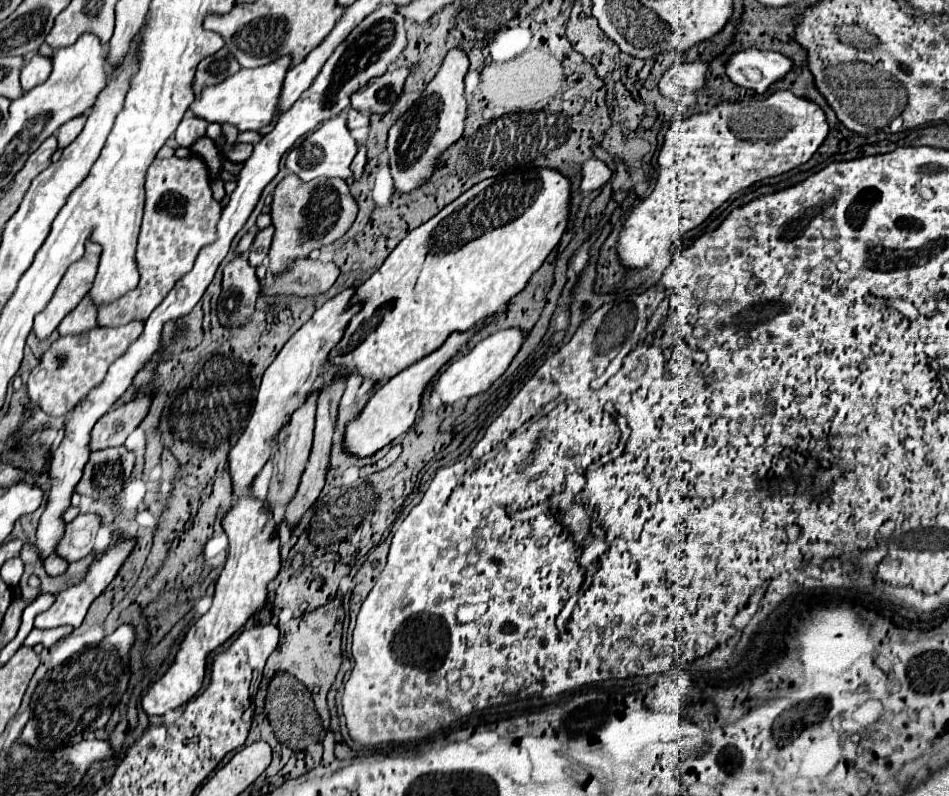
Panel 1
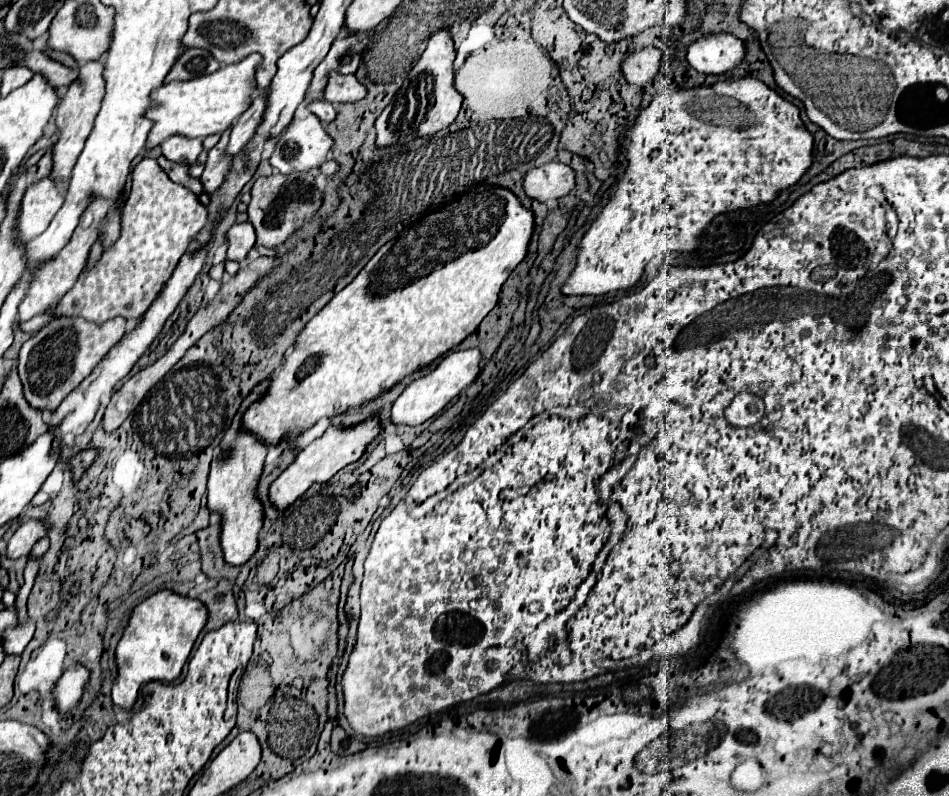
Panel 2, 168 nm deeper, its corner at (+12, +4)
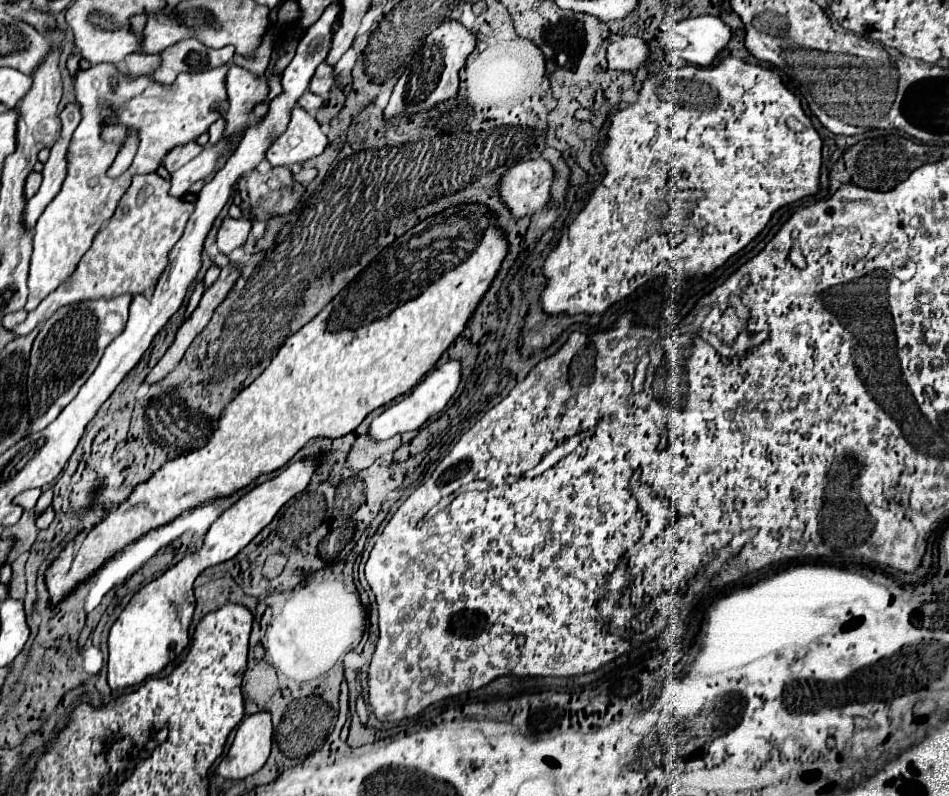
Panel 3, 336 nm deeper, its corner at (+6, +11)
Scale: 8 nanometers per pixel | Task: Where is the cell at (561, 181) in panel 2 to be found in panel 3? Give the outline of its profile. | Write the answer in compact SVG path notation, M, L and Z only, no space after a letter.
M534 159L510 167L498 181L500 201L510 209L514 221L540 211L550 199L554 171L548 161Z

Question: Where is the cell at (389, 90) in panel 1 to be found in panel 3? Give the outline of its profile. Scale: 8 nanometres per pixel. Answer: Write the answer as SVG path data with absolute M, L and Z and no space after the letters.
M320 63L316 67L316 73L314 73L308 89L316 95L326 95L334 87L334 83L336 83L334 69L330 69L330 65L326 65L326 63Z

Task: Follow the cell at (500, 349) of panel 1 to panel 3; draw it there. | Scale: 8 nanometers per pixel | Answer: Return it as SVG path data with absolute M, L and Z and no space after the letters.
M450 361L450 363L434 369L414 389L410 389L406 395L402 395L402 399L398 403L390 405L382 415L374 417L374 421L370 423L370 429L368 429L368 437L372 441L386 441L394 435L402 435L406 431L420 429L432 415L440 413L446 407L450 397L456 393L458 383L460 383L460 365L458 365L458 361Z

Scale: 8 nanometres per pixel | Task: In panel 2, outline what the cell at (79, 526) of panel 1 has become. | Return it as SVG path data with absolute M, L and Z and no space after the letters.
M28 520L28 522L24 522L8 542L8 558L28 556L36 542L50 536L50 530L52 528L44 520Z

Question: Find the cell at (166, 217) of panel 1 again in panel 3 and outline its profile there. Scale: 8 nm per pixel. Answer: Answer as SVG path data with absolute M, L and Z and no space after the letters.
M156 173L136 175L130 189L122 195L112 219L96 233L92 247L82 255L70 279L54 289L32 313L28 313L26 321L16 325L12 333L18 337L28 335L38 323L44 323L48 317L52 317L58 307L70 303L98 297L112 299L122 293L150 293L158 273L162 273L166 267L166 257L174 247L174 241L180 239L182 229L194 211L192 203L186 203L180 197L170 197L168 189L170 183Z

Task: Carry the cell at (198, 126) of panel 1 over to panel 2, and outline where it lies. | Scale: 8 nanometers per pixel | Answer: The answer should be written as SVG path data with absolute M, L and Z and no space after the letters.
M182 134L170 136L162 142L162 154L172 162L196 162L196 158L202 152L202 140L200 138L188 138Z

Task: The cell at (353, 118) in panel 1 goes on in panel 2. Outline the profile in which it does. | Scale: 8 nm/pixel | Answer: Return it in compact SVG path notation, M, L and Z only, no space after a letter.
M322 100L322 102L316 102L316 104L308 104L308 110L312 114L316 114L324 124L330 124L334 118L336 118L336 110L330 102Z

